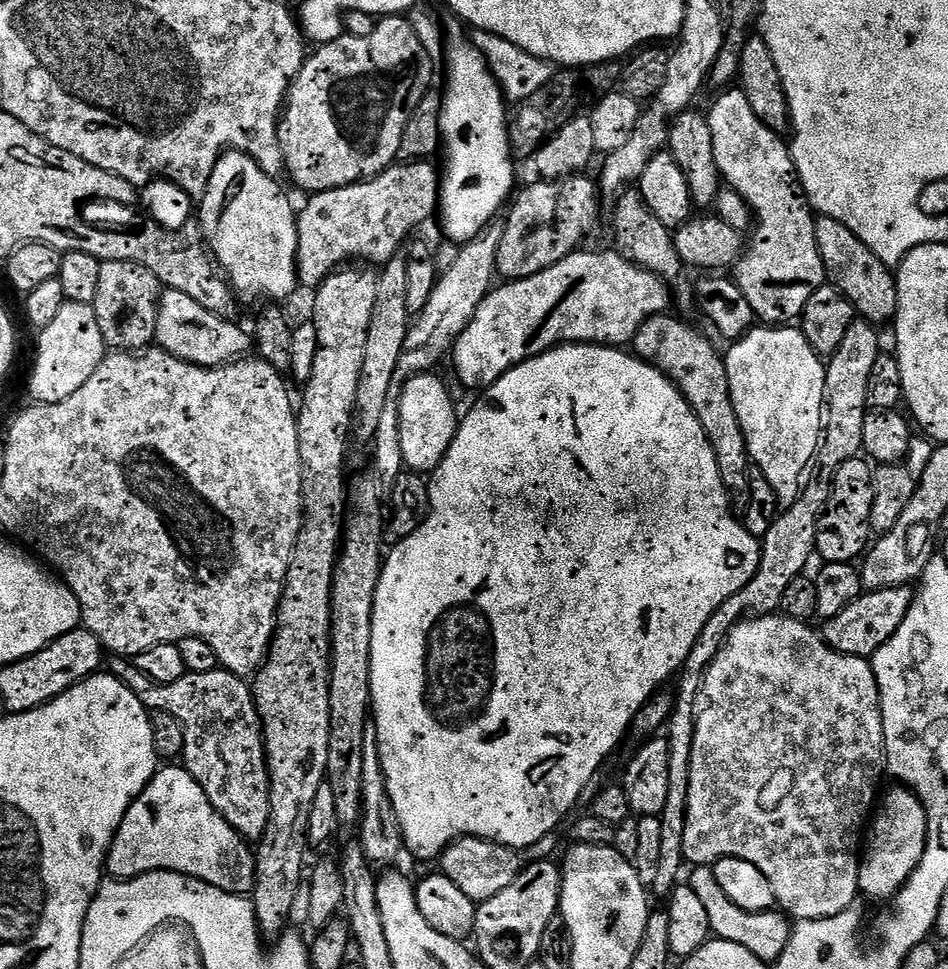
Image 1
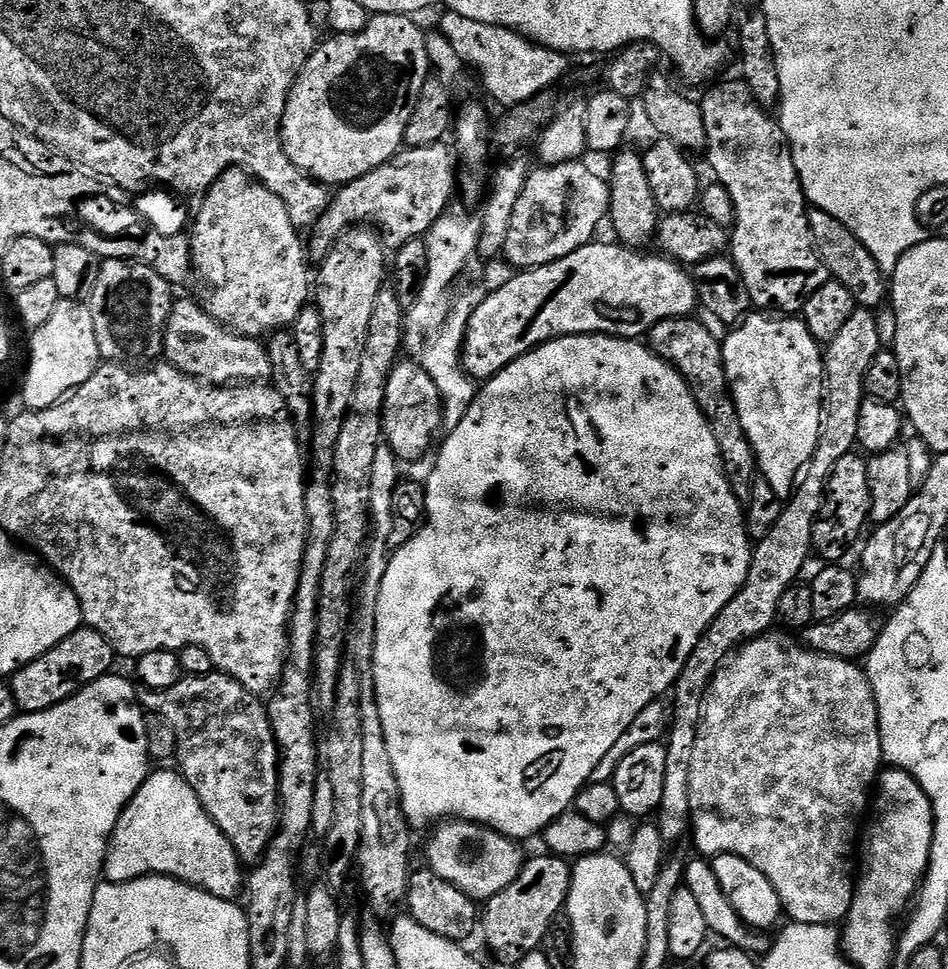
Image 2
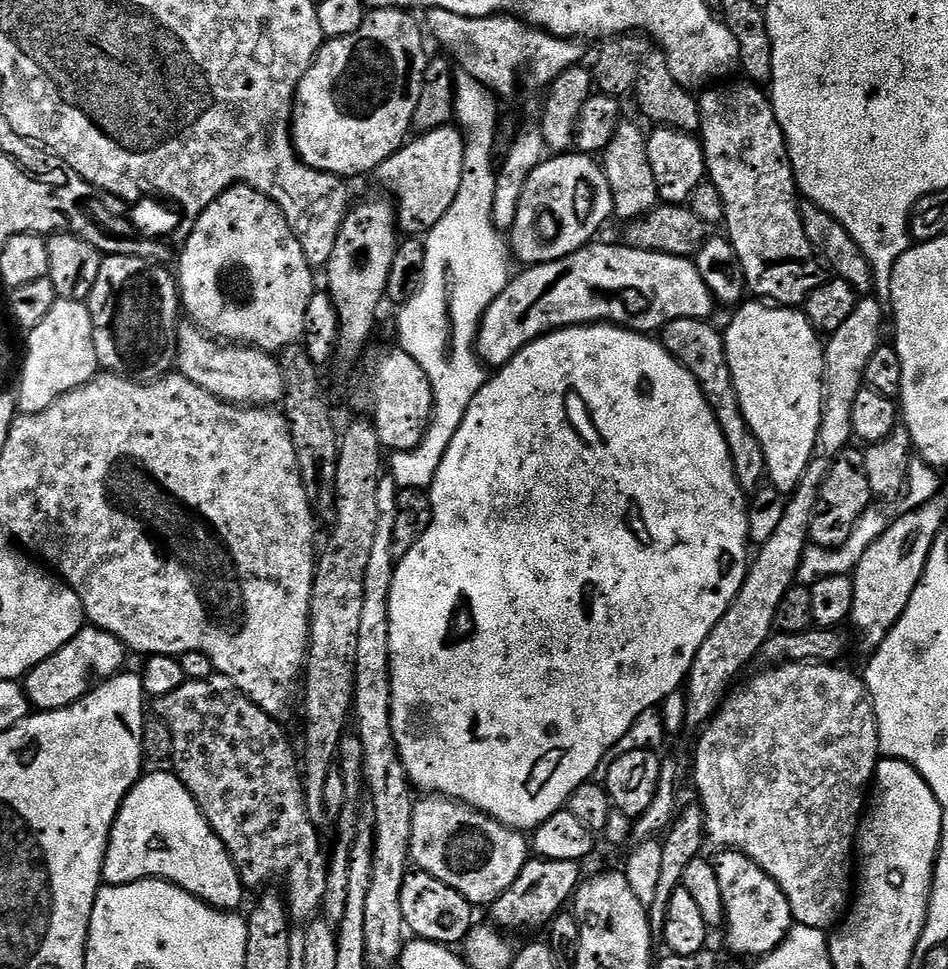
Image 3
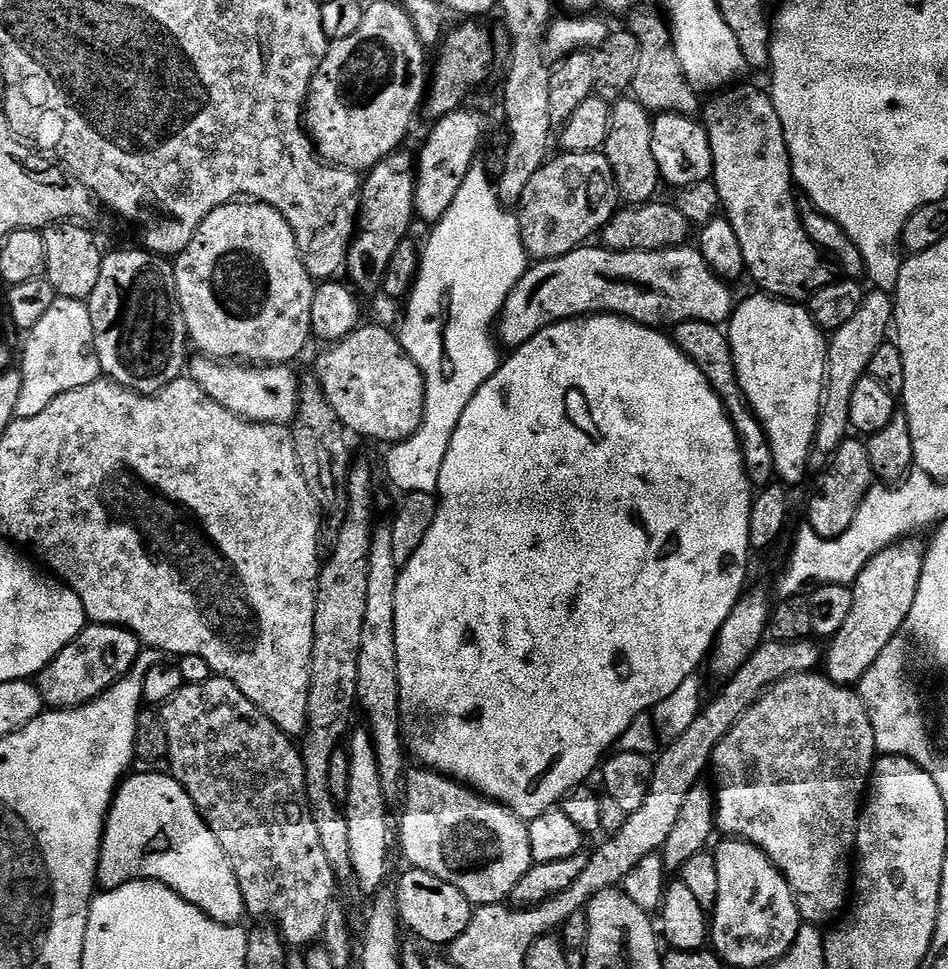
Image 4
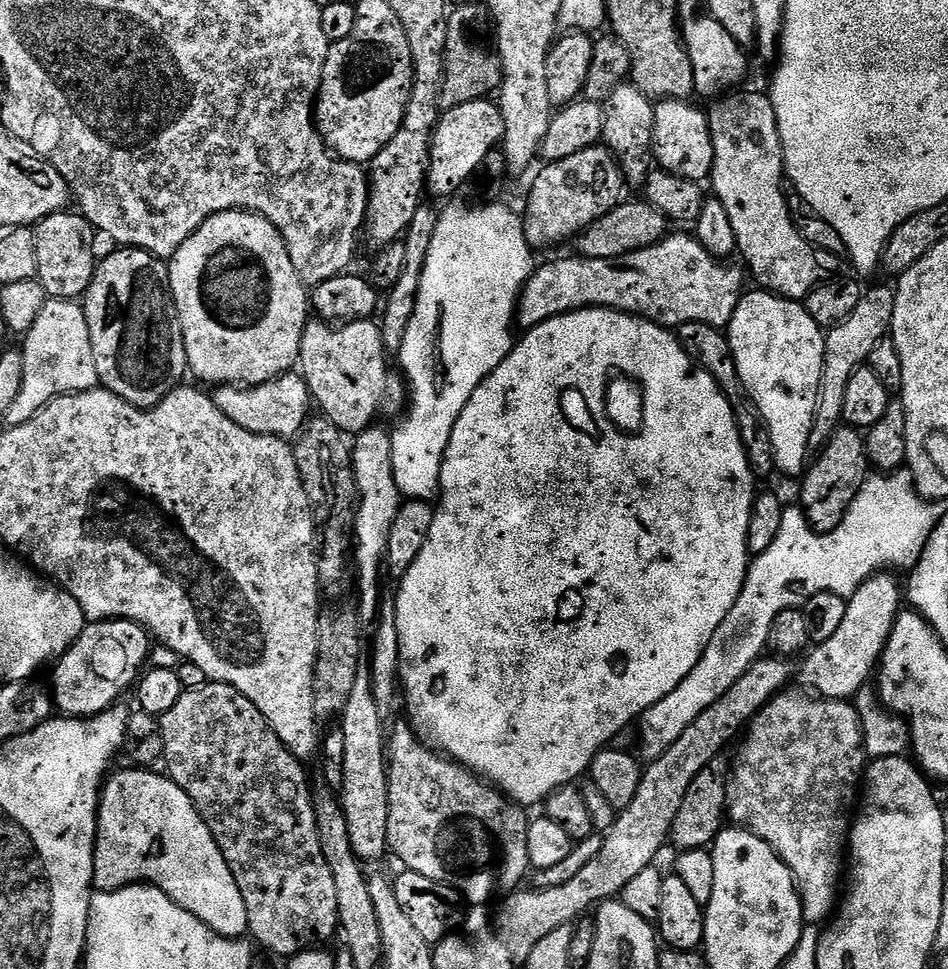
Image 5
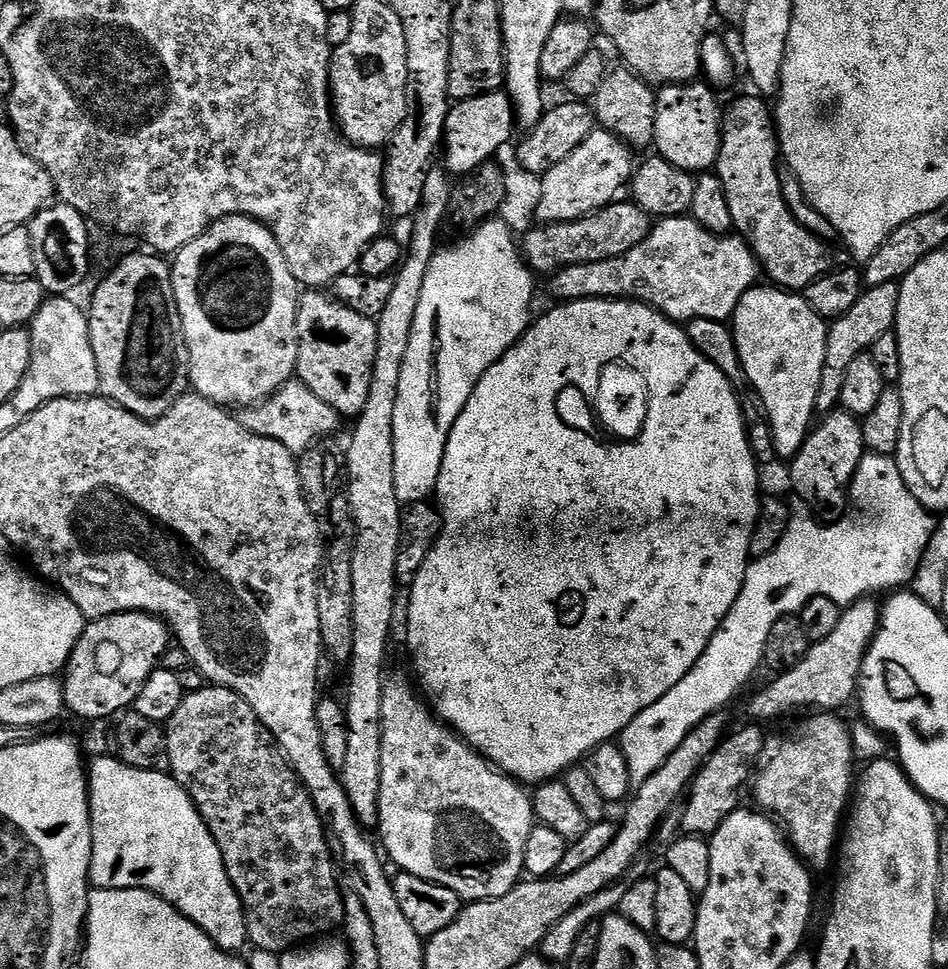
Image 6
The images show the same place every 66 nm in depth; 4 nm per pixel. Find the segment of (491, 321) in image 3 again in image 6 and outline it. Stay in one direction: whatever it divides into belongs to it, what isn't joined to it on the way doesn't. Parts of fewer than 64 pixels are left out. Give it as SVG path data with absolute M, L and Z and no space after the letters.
M687 215L669 216L653 227L642 243L618 258L562 268L555 273L556 300L632 298L657 308L669 320L697 318L731 321L742 294L757 283L758 261L747 240L736 234L706 230Z

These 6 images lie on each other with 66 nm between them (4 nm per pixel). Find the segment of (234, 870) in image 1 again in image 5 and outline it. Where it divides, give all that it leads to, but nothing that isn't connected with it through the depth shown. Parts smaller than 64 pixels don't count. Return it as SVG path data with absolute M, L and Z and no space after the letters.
M149 770L135 771L109 775L101 791L93 885L102 892L116 892L132 884L158 887L179 908L194 914L194 918L201 920L210 931L229 938L243 937L248 931L248 911L230 874L226 858L220 853L206 822L188 795L167 775L159 776Z

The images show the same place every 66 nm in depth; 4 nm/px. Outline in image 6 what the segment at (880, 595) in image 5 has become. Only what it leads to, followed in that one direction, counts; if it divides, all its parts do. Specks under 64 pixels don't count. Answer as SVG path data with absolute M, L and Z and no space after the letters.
M872 598L855 600L841 611L838 627L830 638L822 638L809 647L806 658L798 662L788 672L781 672L765 686L761 692L752 696L748 712L757 721L772 720L775 716L784 716L795 708L808 710L840 710L843 704L853 703L858 692L862 662L880 629L881 605Z

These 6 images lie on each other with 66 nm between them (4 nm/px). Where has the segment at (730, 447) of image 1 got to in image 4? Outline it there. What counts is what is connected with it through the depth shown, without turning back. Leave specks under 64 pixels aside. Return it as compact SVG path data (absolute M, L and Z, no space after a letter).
M687 320L675 325L674 332L676 332L676 336L674 335L676 347L700 367L702 374L708 380L708 385L719 394L732 417L732 425L736 427L736 435L740 439L740 454L744 459L744 472L748 475L748 481L756 490L768 487L776 476L774 454L760 421L752 415L744 394L736 383L736 367L727 335L717 325L697 320Z

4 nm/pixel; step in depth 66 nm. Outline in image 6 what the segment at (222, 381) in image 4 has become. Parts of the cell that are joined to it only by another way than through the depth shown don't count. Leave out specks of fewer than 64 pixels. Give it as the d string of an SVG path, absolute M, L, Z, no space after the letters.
M293 378L287 384L283 384L275 394L266 400L261 400L255 406L248 406L239 413L238 419L246 430L258 434L262 438L272 438L274 442L282 442L286 450L293 454L301 454L308 451L312 445L319 444L325 438L331 437L340 428L342 417L318 394L314 394L299 379Z

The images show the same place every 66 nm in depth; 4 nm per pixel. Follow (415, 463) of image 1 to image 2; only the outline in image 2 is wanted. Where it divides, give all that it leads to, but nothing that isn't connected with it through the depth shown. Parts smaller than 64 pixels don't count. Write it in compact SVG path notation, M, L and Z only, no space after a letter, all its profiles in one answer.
M419 362L397 363L390 374L390 382L384 399L383 437L387 447L396 453L401 461L415 462L425 455L424 452L432 444L436 435L441 435L440 428L444 424L444 405L438 386L434 386L434 378L426 374Z

